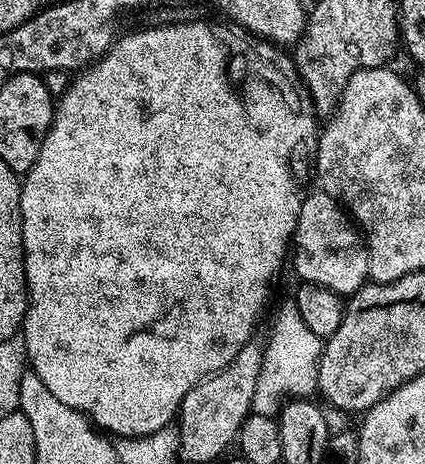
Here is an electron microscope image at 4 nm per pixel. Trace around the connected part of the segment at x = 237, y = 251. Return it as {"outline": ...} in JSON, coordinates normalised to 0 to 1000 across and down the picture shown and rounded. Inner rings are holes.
{"outline":[[[400,45],[386,54],[351,54],[344,67],[313,67],[306,75],[294,75],[285,86],[268,91],[245,119],[221,125],[179,164],[181,172],[155,192],[129,222],[125,259],[115,272],[111,295],[101,304],[101,313],[92,321],[92,338],[82,338],[82,347],[73,356],[73,364],[56,371],[54,392],[49,399],[49,500],[54,502],[54,537],[59,539],[59,614],[68,621],[68,664],[59,670],[59,694],[54,698],[54,726],[59,722],[59,765],[68,772],[75,806],[92,813],[92,821],[101,821],[101,830],[111,830],[111,838],[120,838],[120,847],[129,847],[129,856],[139,856],[139,864],[148,864],[148,873],[167,873],[167,881],[193,886],[200,901],[216,907],[231,922],[245,925],[266,942],[301,942],[306,938],[353,938],[365,929],[381,929],[400,918],[398,912],[409,909],[412,897],[426,884],[426,866],[431,856],[440,856],[440,847],[449,847],[449,838],[459,838],[459,830],[468,830],[487,810],[522,800],[548,772],[562,761],[562,752],[572,752],[572,744],[581,744],[595,728],[595,711],[605,705],[605,685],[614,679],[614,668],[624,662],[624,651],[633,644],[633,616],[642,610],[642,599],[652,593],[652,582],[661,575],[661,565],[673,565],[675,552],[685,541],[685,517],[699,478],[704,476],[704,450],[715,433],[720,414],[708,412],[708,392],[718,386],[718,375],[732,369],[732,334],[718,325],[689,325],[689,306],[701,300],[708,308],[720,308],[727,321],[744,319],[746,293],[751,289],[751,265],[741,248],[680,248],[671,269],[661,269],[656,282],[595,282],[581,269],[576,244],[558,220],[558,209],[548,198],[548,181],[539,177],[539,151],[525,140],[525,123],[534,116],[532,103],[520,103],[520,93],[511,86],[511,75],[475,45]],[[445,399],[449,412],[464,412],[464,442],[426,442],[426,403]]]}

